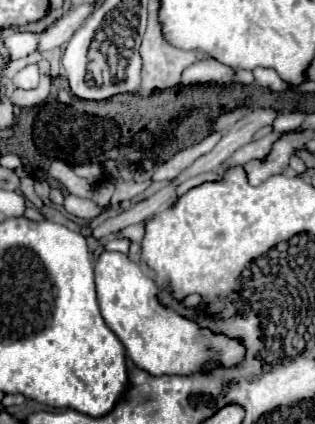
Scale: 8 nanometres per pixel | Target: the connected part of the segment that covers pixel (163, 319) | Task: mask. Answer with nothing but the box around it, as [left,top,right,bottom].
[94,251,240,375]

